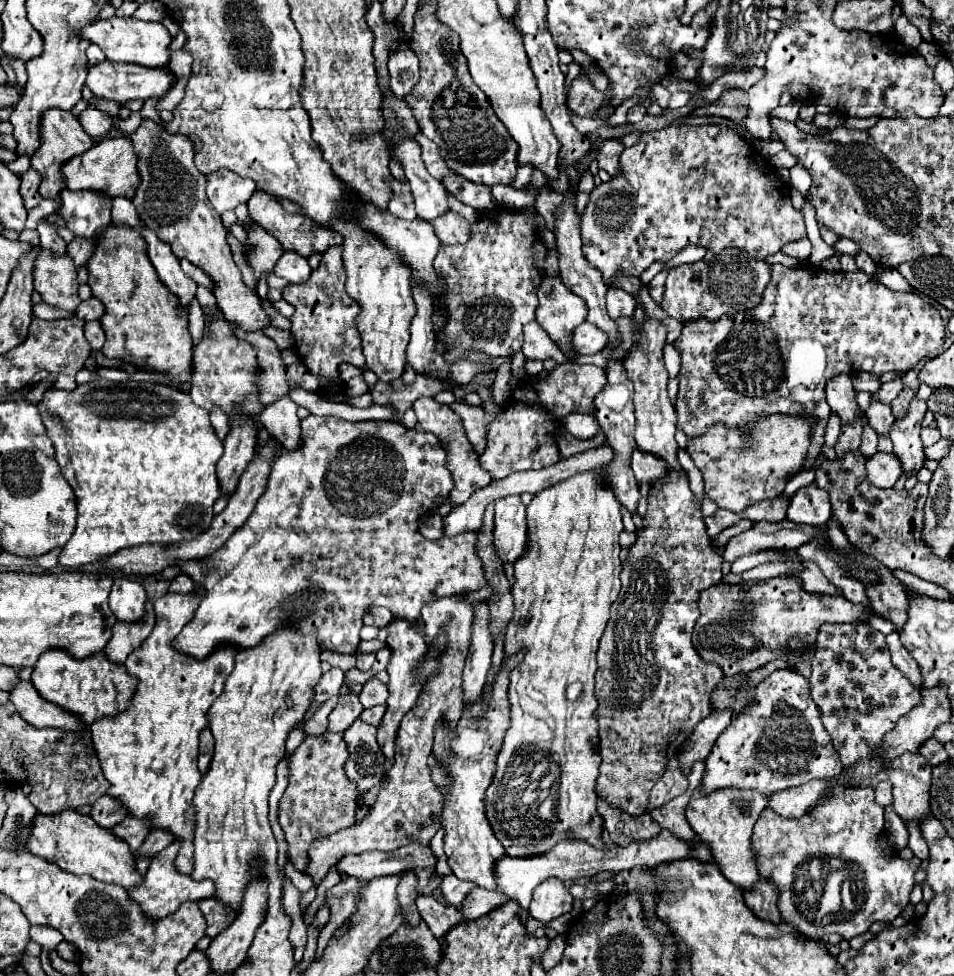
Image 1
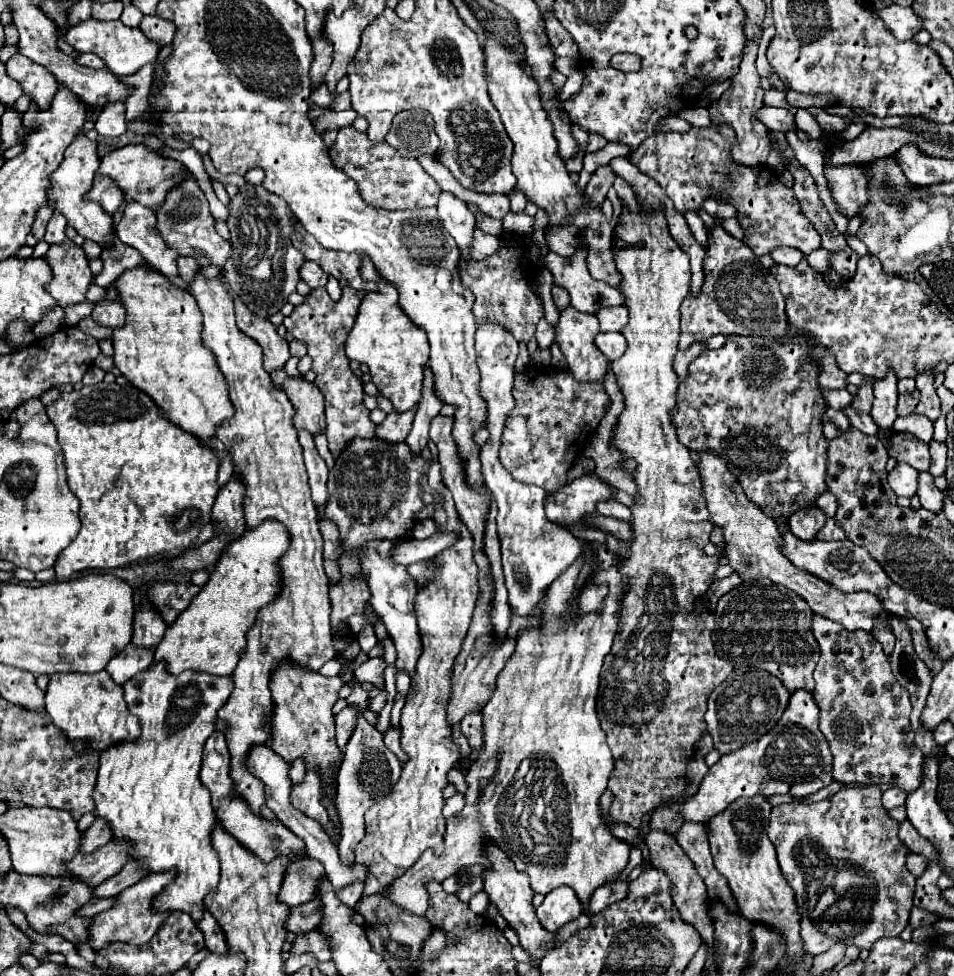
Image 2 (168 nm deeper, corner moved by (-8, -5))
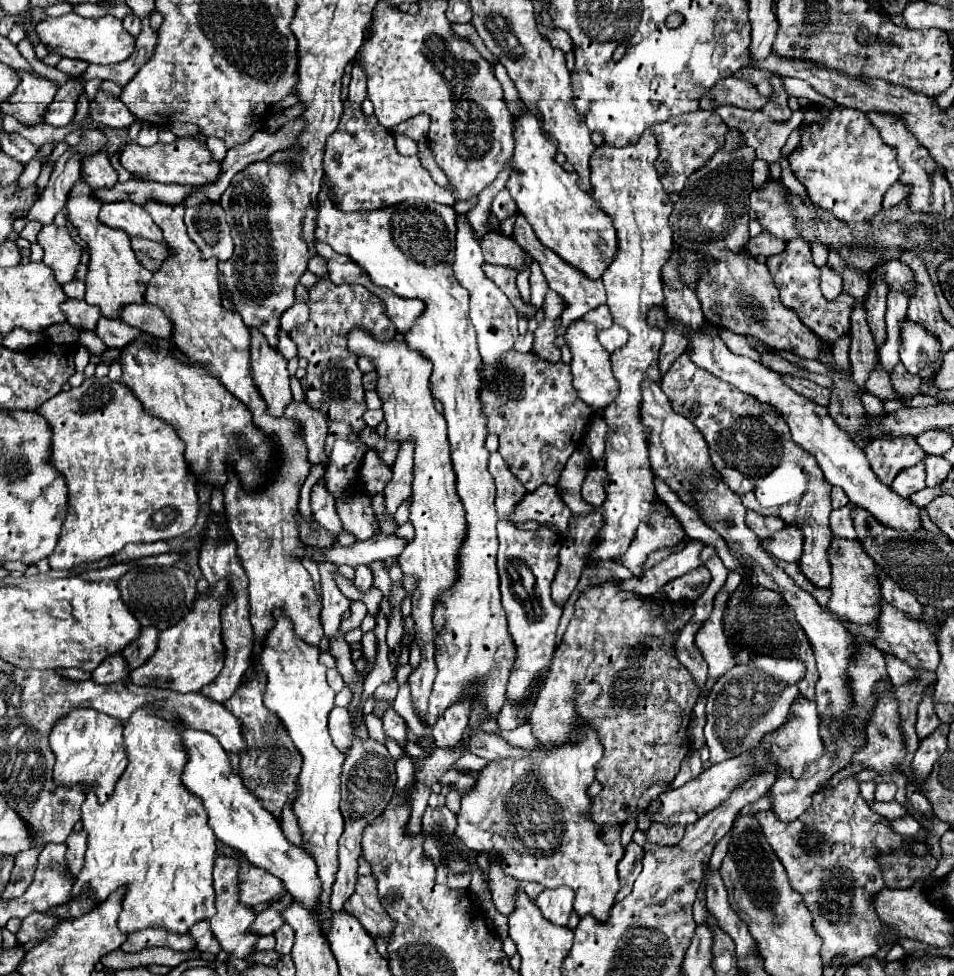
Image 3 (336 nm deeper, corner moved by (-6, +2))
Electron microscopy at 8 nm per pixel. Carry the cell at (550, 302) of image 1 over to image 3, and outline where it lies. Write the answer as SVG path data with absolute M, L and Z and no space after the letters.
M579 319L577 323L573 323L573 327L569 327L569 331L565 333L565 341L571 349L573 361L571 361L571 371L573 371L573 387L579 393L579 399L585 401L589 407L593 407L595 411L605 409L617 395L619 395L619 383L611 371L611 361L609 361L609 353L601 347L601 343L597 341L597 329L591 323L585 323L583 319Z

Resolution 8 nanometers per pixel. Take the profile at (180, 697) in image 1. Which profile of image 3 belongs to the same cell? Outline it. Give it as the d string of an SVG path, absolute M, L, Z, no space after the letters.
M145 709L135 711L135 715L131 715L131 719L125 723L125 729L123 729L123 739L125 739L129 765L127 765L125 773L121 775L121 779L117 781L113 797L105 805L99 805L97 797L91 791L91 793L87 793L87 799L81 805L81 811L83 811L81 823L83 823L83 829L87 833L87 853L85 853L85 867L79 873L77 883L73 885L71 899L81 899L83 895L93 895L93 905L99 905L113 891L117 891L119 887L125 887L123 911L121 911L119 923L117 923L119 931L125 933L125 935L141 931L141 929L147 929L147 927L163 927L163 929L167 929L171 933L185 935L185 933L189 933L189 929L197 921L211 919L215 915L215 891L213 891L213 877L211 877L213 863L215 863L215 853L217 853L217 849L215 849L215 835L213 835L213 831L211 831L211 827L209 827L209 823L205 819L205 809L201 807L201 803L197 803L197 799L193 799L193 795L189 795L189 791L185 791L181 787L181 767L185 765L185 753L181 751L181 747L177 747L177 731L181 731L181 727L177 727L177 723L169 723L165 719L157 719L157 715L149 715L149 711L145 711Z

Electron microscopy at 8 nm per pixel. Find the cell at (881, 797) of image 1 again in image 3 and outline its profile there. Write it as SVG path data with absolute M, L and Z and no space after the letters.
M881 781L881 783L877 785L877 789L875 789L875 799L877 799L877 801L893 801L895 793L897 793L895 783L891 783L891 781Z

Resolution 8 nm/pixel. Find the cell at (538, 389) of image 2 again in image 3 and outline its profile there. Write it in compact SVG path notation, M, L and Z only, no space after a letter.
M507 351L507 353L501 357L499 365L485 365L485 363L483 363L479 371L481 371L479 401L481 401L481 405L483 405L483 415L487 417L487 431L489 431L489 433L495 433L495 435L499 437L499 453L501 453L501 457L505 459L507 467L511 469L511 473L523 483L523 487L525 487L527 491L535 491L539 485L557 485L557 481L559 481L559 477L561 477L561 471L563 471L567 459L569 459L571 453L581 445L581 435L583 435L583 431L585 431L591 415L595 413L591 407L585 407L585 403L581 403L581 399L577 399L577 391L573 391L573 385L571 385L571 367L561 361L559 363L549 363L549 361L541 359L541 357L535 355L535 353L525 353L525 355L521 355L521 353L517 353L517 351Z

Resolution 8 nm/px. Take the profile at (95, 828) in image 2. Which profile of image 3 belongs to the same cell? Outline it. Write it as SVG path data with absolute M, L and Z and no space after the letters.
M85 831L71 833L67 837L67 853L65 853L69 875L75 875L75 877L79 875L79 871L83 869L83 855L85 855Z

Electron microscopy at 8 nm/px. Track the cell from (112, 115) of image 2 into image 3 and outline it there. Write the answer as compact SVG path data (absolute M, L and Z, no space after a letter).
M113 97L105 103L91 101L89 113L91 113L93 121L97 121L101 125L107 125L111 129L125 129L135 121L135 115L125 107L125 103L121 103L119 97Z

